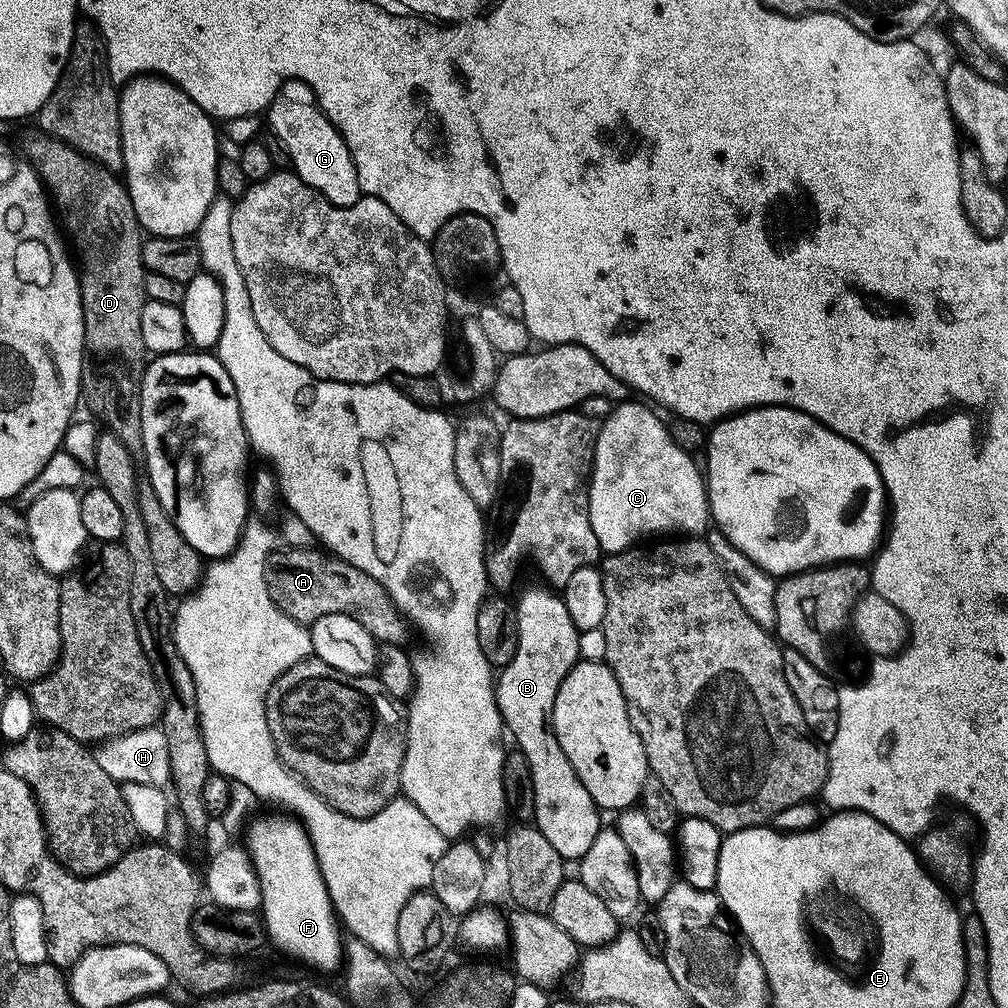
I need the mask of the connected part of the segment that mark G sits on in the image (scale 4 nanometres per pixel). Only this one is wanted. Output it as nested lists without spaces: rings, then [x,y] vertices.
[[[301,80],[287,81],[280,89],[280,93],[272,102],[272,107],[266,113],[266,124],[267,127],[268,124],[272,127],[272,132],[280,139],[281,146],[288,151],[293,164],[291,167],[296,175],[302,178],[302,182],[306,182],[306,186],[314,189],[319,196],[325,196],[336,208],[349,208],[361,200],[360,179],[350,146],[339,130],[332,125],[332,119],[320,111],[320,105],[312,89],[307,88]]]

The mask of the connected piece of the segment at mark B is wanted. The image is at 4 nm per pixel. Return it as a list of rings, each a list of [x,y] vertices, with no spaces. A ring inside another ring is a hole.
[[[555,591],[528,592],[515,605],[516,621],[520,627],[518,634],[518,654],[514,654],[514,662],[499,673],[495,685],[496,705],[500,707],[500,718],[507,731],[516,739],[515,747],[526,754],[526,762],[530,762],[530,774],[534,778],[534,813],[535,827],[546,834],[546,842],[558,850],[558,854],[566,862],[579,862],[586,854],[590,854],[590,846],[594,846],[594,838],[602,831],[600,824],[601,809],[597,808],[594,798],[590,798],[590,790],[582,786],[574,766],[570,766],[570,758],[562,754],[562,746],[558,746],[556,732],[552,729],[554,702],[558,698],[558,690],[562,682],[570,674],[570,670],[581,663],[580,629],[574,626],[574,618],[570,618],[570,610],[566,606],[563,595]]]

